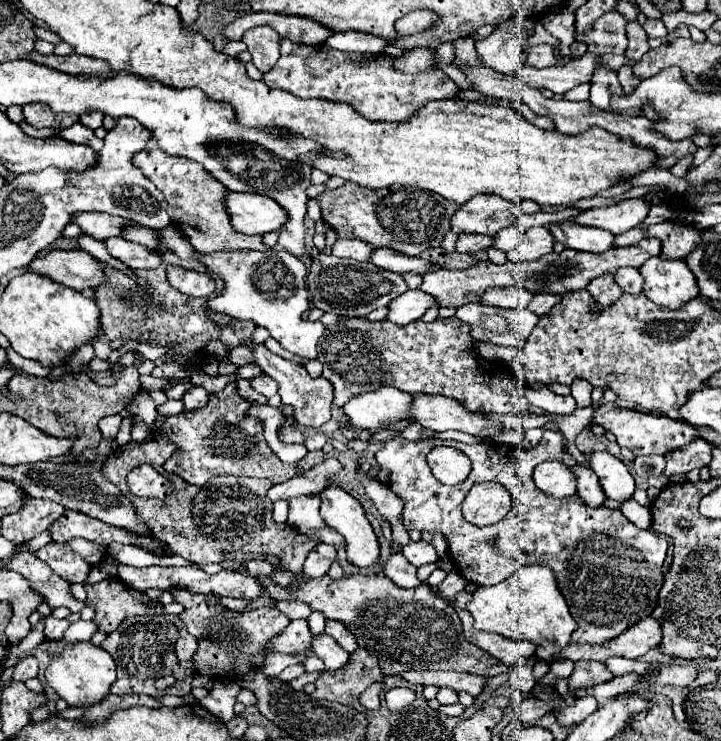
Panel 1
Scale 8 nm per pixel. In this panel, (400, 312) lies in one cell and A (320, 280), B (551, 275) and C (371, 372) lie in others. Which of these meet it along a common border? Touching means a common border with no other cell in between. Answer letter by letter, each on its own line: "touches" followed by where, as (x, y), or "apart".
A: touches (396, 297)
B: touches (429, 295)
C: touches (401, 324)

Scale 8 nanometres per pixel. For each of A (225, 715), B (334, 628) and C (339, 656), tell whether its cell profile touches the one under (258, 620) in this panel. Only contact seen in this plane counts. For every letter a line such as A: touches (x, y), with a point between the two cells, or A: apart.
A: touches (226, 680)
B: apart
C: apart

